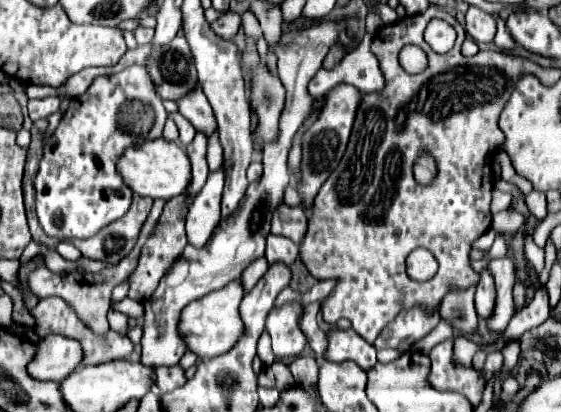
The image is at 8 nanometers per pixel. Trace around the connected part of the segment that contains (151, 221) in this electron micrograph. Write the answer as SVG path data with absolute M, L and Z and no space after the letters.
M154 200L154 206L150 210L150 216L146 218L146 224L142 226L140 230L140 238L136 242L136 248L124 258L120 260L114 268L106 268L106 270L100 270L100 272L80 272L80 270L74 270L74 272L50 272L48 268L40 266L36 270L32 270L28 274L28 290L36 296L36 298L46 298L46 296L60 296L62 300L66 300L66 304L70 304L70 308L74 308L74 312L78 314L78 318L82 318L82 322L92 330L92 332L98 332L100 336L106 334L110 328L108 328L108 320L106 320L106 312L110 308L110 292L116 284L124 282L128 278L128 274L136 268L138 264L138 256L140 256L140 250L146 242L146 238L150 236L150 232L154 230L156 222L158 222L158 216L162 214L162 206L164 202L162 200Z

